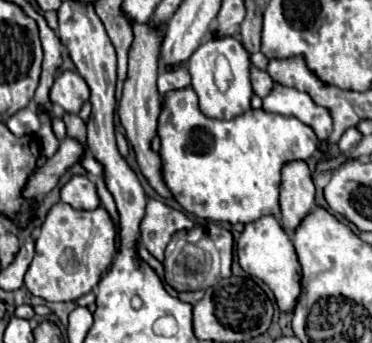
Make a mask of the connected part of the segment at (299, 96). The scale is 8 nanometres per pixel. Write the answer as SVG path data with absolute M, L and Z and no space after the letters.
M274 84L272 92L262 100L262 110L270 114L282 114L282 116L294 116L300 122L314 128L320 142L328 138L332 132L332 118L330 112L310 100L306 92L300 92L296 88L288 88L282 84Z

